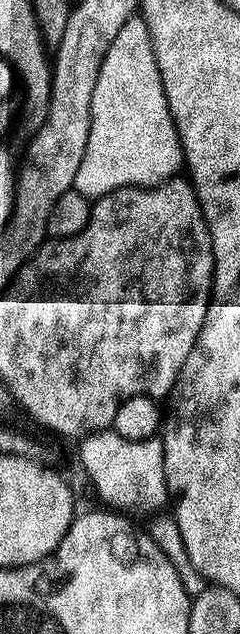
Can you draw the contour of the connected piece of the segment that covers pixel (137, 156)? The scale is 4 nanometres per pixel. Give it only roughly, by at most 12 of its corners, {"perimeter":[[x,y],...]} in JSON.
{"perimeter":[[134,16],[101,57],[73,189],[159,186],[181,141]]}

